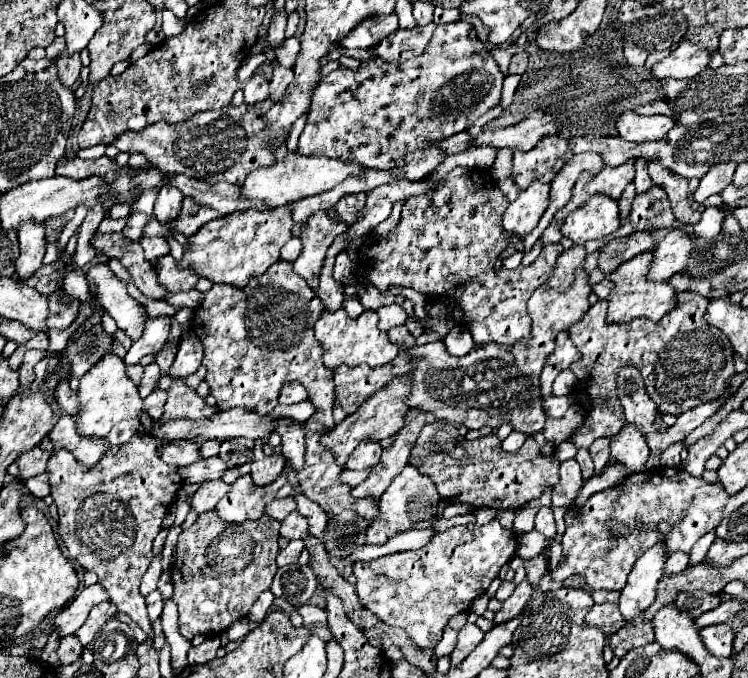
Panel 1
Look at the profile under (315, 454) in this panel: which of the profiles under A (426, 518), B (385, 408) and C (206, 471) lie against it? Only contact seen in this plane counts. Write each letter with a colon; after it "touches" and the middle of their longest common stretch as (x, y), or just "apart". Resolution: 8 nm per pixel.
A: touches (378, 513)
B: touches (329, 449)
C: apart

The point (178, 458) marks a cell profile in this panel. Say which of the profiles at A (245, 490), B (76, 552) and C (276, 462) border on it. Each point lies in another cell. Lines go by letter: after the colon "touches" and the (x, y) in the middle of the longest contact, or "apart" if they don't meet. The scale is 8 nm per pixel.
A: apart
B: touches (164, 461)
C: apart

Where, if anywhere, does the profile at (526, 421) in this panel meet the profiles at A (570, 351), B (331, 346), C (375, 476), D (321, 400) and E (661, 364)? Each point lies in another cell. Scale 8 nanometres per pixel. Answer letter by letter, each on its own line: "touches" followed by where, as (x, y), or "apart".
A: touches (546, 360)
B: touches (367, 364)
C: touches (421, 410)
D: touches (334, 386)
E: touches (580, 318)

